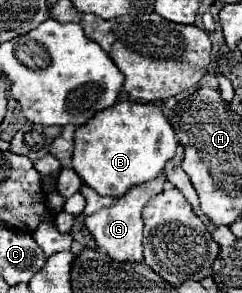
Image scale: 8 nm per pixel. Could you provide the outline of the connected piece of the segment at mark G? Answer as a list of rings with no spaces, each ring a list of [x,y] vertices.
[[[162,173],[160,177],[156,177],[144,185],[136,185],[136,187],[128,189],[128,193],[122,195],[120,199],[116,199],[116,203],[112,207],[100,209],[94,215],[86,217],[86,221],[84,221],[86,229],[96,239],[98,247],[104,249],[114,261],[142,261],[142,227],[144,227],[142,209],[154,195],[162,193],[164,181],[166,181],[166,175]]]

